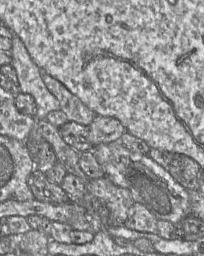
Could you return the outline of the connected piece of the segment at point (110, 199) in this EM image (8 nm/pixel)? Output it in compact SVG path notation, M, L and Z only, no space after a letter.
M104 176L89 180L86 184L86 192L107 207L110 226L124 225L134 204L129 190L116 186Z

